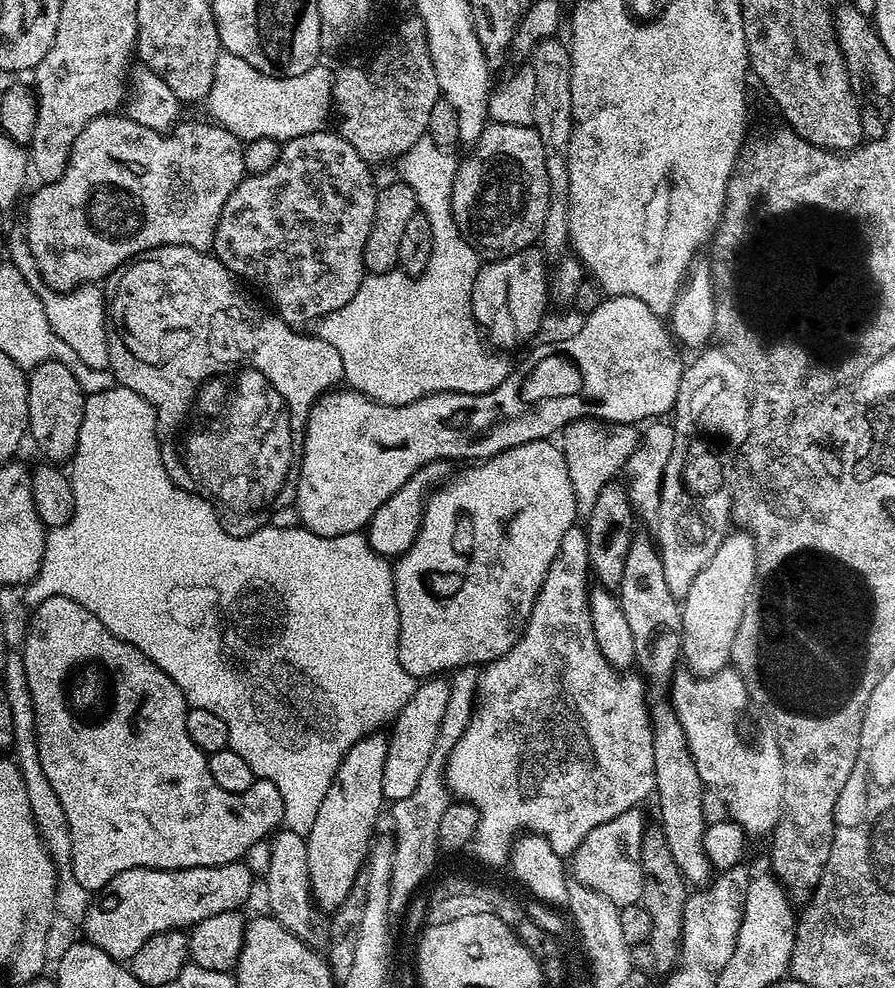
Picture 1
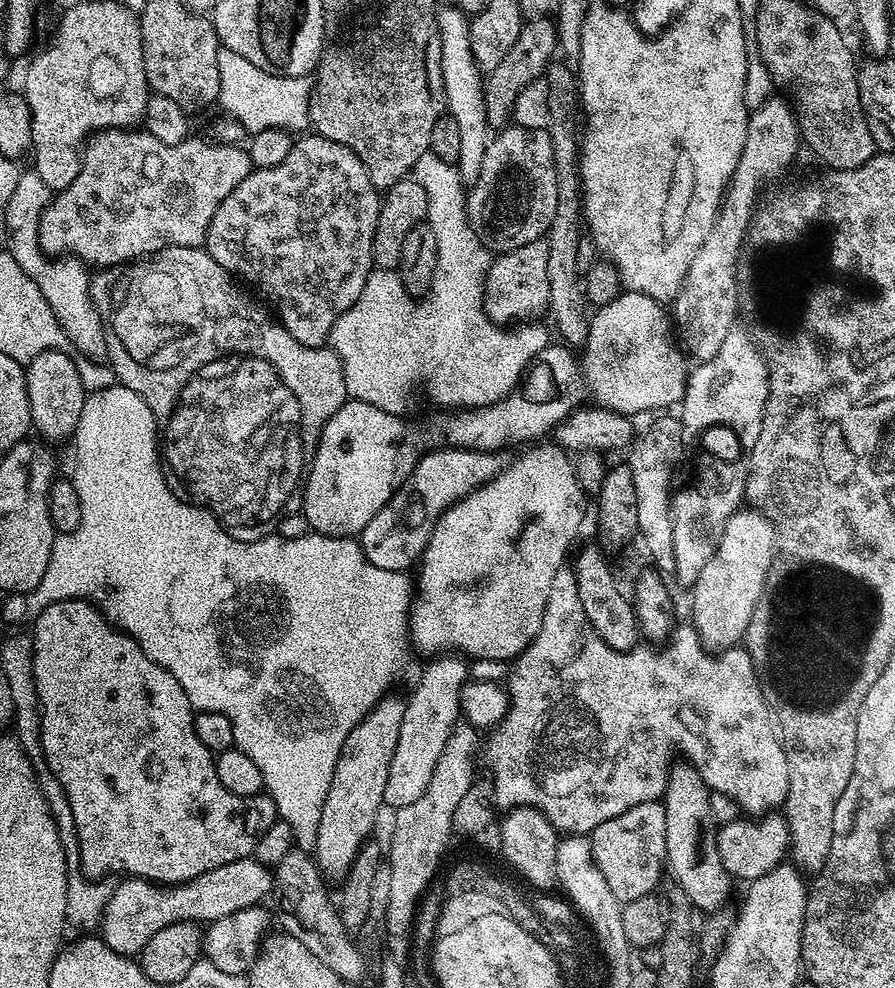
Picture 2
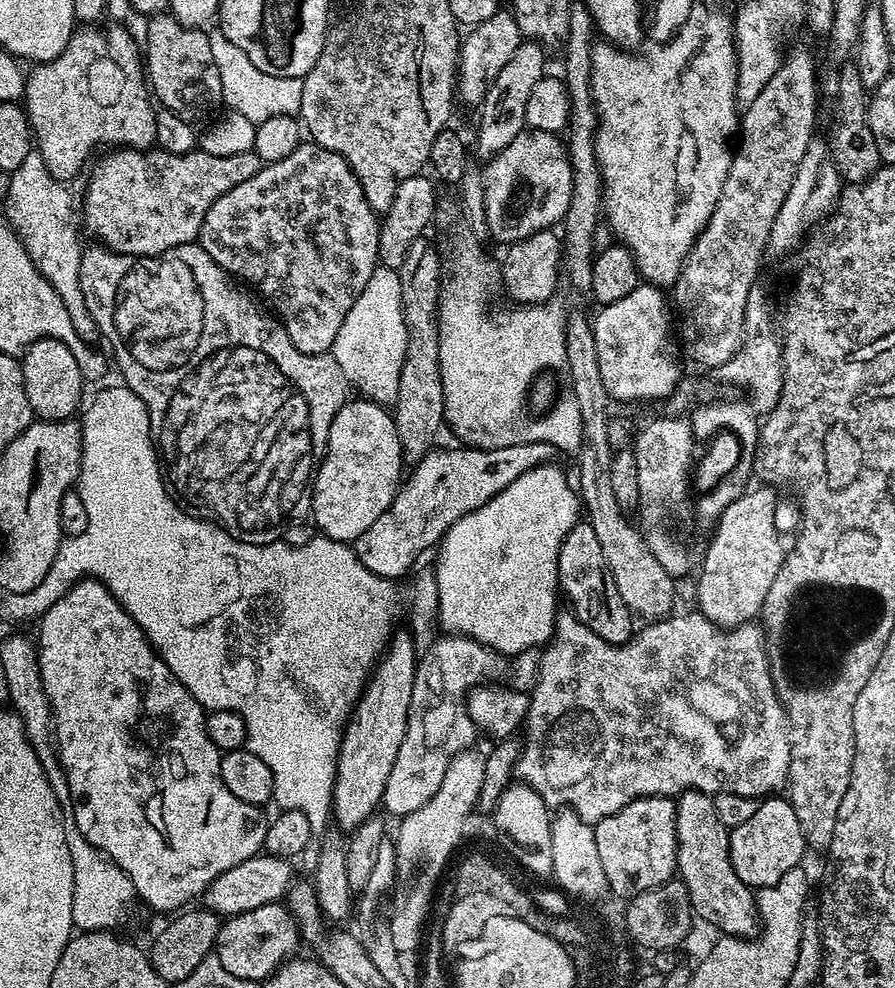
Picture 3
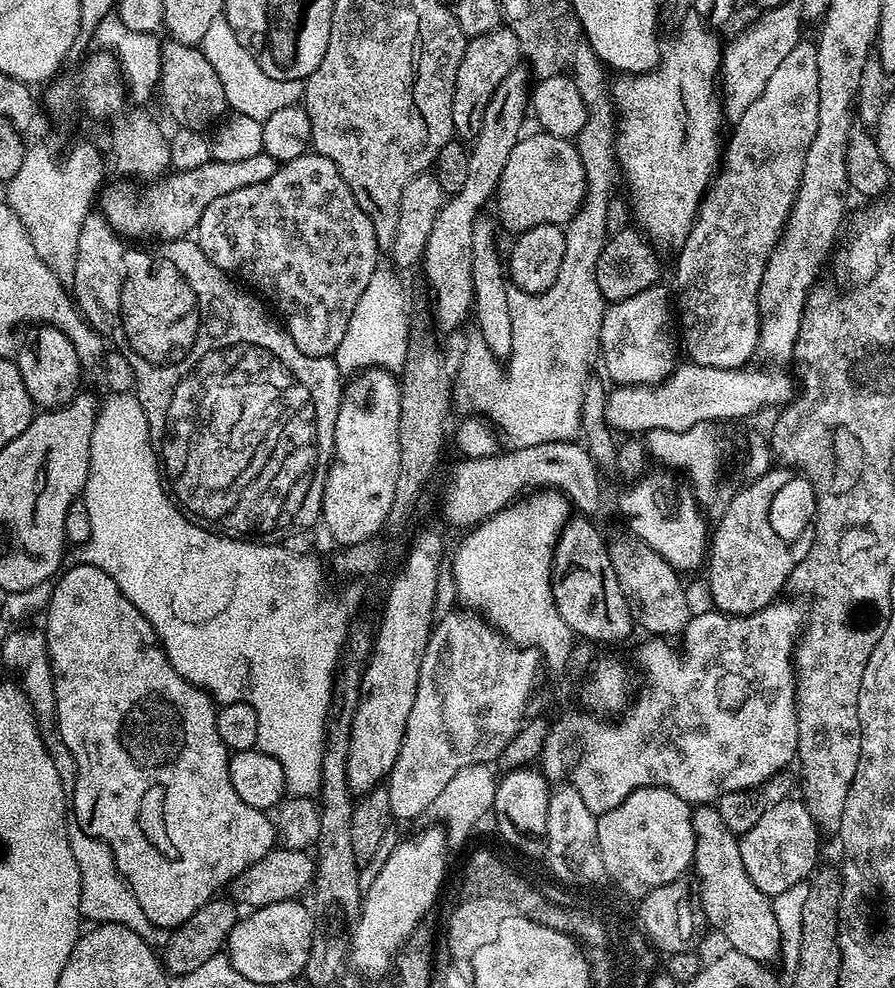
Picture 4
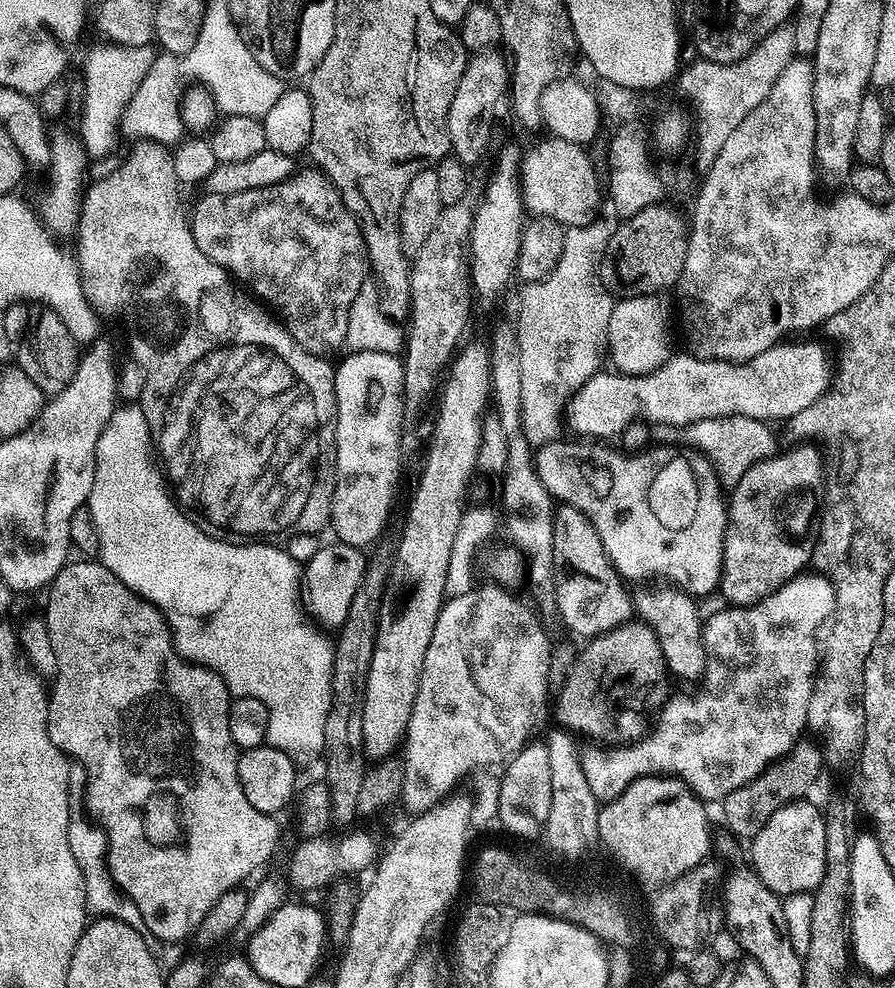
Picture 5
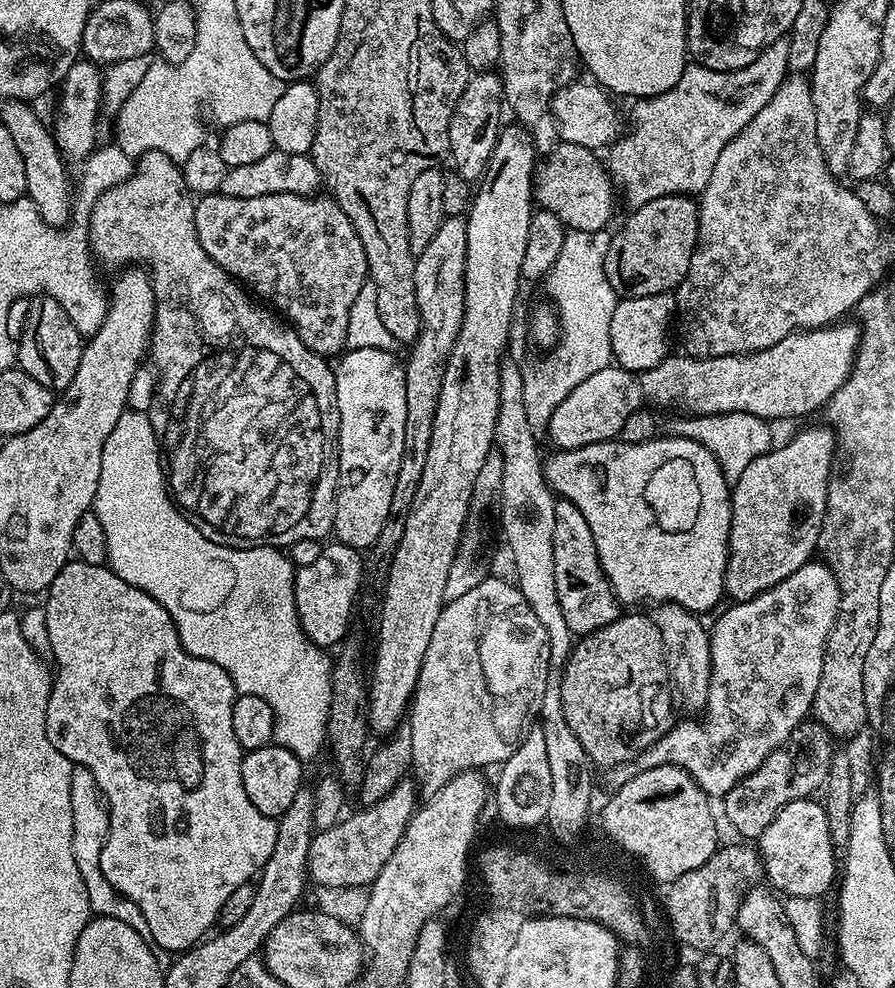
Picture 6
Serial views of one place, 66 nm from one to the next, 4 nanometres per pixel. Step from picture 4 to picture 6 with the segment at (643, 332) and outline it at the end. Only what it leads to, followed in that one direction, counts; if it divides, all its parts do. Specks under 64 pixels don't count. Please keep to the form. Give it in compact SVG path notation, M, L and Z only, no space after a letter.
M672 292L649 296L626 296L617 299L614 318L610 320L612 359L631 372L645 372L669 355L668 323L673 323L676 298Z

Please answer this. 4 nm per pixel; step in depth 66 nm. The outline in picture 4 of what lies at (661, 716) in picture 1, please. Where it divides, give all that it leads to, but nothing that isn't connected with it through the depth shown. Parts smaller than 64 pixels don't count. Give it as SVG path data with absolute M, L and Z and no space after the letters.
M696 806L692 810L692 825L694 826L694 852L692 858L692 868L696 876L700 879L698 884L698 908L708 919L708 924L712 928L717 928L724 935L724 940L729 949L738 954L746 954L746 958L754 958L761 962L772 962L775 956L781 955L780 951L780 927L777 919L774 918L772 901L746 874L746 868L742 866L742 856L740 854L740 841L737 833L726 830L726 822L722 822L722 814L718 814L715 807Z

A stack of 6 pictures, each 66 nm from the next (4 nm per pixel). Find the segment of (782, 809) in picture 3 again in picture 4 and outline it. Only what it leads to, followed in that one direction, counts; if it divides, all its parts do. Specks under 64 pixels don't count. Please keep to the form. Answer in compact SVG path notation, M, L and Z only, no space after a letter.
M789 798L778 802L778 806L770 806L770 810L739 837L742 866L746 868L750 882L769 898L782 894L782 890L788 890L790 886L805 883L814 868L816 832L818 825L812 821L803 799Z

